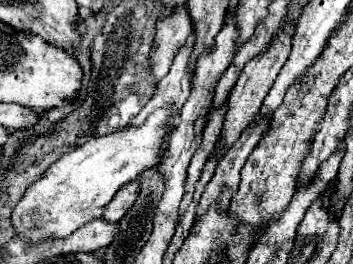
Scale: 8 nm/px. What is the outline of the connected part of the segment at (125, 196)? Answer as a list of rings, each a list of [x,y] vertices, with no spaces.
[[[132,181],[128,185],[124,185],[112,199],[112,203],[108,203],[108,207],[104,207],[104,213],[102,213],[102,219],[108,219],[108,223],[118,223],[128,207],[132,207],[132,203],[136,201],[136,195],[138,195],[138,183]]]

